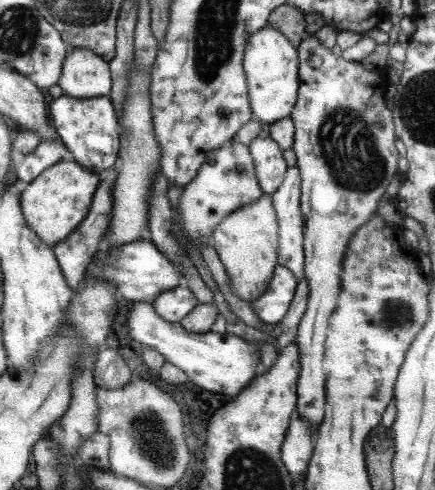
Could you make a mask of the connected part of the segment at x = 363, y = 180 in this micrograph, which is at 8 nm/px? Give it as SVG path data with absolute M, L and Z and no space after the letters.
M306 34L303 38L303 42L298 46L300 57L300 88L298 92L298 102L295 104L295 108L291 112L289 118L293 120L295 128L294 146L292 146L291 149L295 152L297 158L296 165L301 174L300 203L302 215L305 220L305 227L303 230L303 248L305 251L304 272L306 274L306 278L308 278L308 286L310 286L310 298L306 313L299 321L300 323L298 323L298 331L295 342L300 348L300 365L302 366L299 376L299 416L300 418L304 418L304 420L308 420L308 422L310 422L310 424L317 429L318 426L320 426L320 423L323 422L325 414L326 376L324 376L324 367L322 367L322 362L324 362L324 352L325 348L327 347L327 328L330 326L332 314L336 311L336 304L338 303L340 292L343 291L343 258L347 254L347 249L351 243L352 235L359 230L359 227L363 227L368 220L374 217L374 212L376 212L376 208L378 208L378 202L380 202L380 198L382 198L382 196L384 196L384 192L386 192L386 186L388 186L388 184L394 180L394 176L398 174L398 172L396 172L396 168L398 168L398 158L400 158L400 156L398 156L398 150L396 150L397 146L394 146L397 134L394 134L392 112L386 108L386 100L384 100L384 92L386 92L386 88L392 84L391 81L386 80L386 78L384 78L384 74L380 74L380 72L368 72L367 67L366 72L364 72L364 64L362 64L361 61L356 62L344 60L344 58L336 58L336 56L332 54L332 50L325 47L315 35Z

